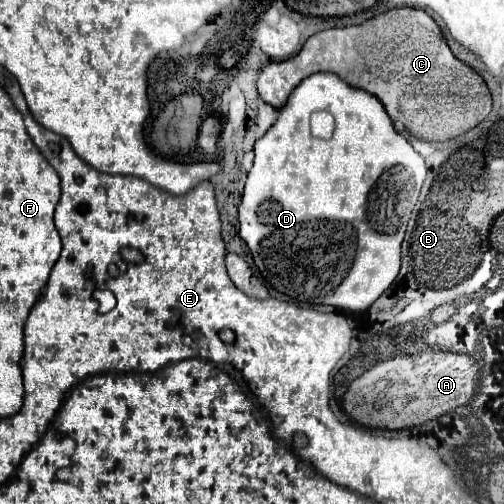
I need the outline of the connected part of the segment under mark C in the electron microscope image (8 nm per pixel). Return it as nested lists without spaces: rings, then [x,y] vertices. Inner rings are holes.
[[[394,8],[360,26],[332,28],[310,36],[296,56],[272,62],[260,72],[258,94],[280,110],[290,92],[316,72],[332,72],[352,88],[370,92],[384,104],[392,122],[402,122],[420,140],[444,142],[460,136],[478,126],[492,110],[482,76],[454,58],[438,24],[414,8]]]

